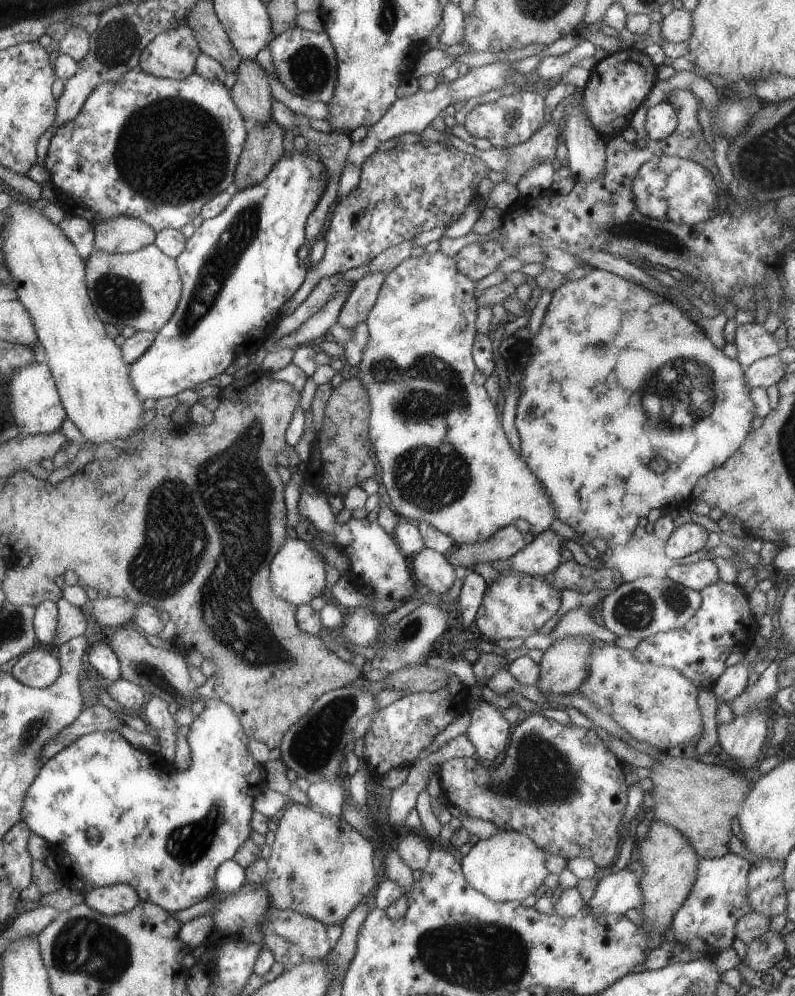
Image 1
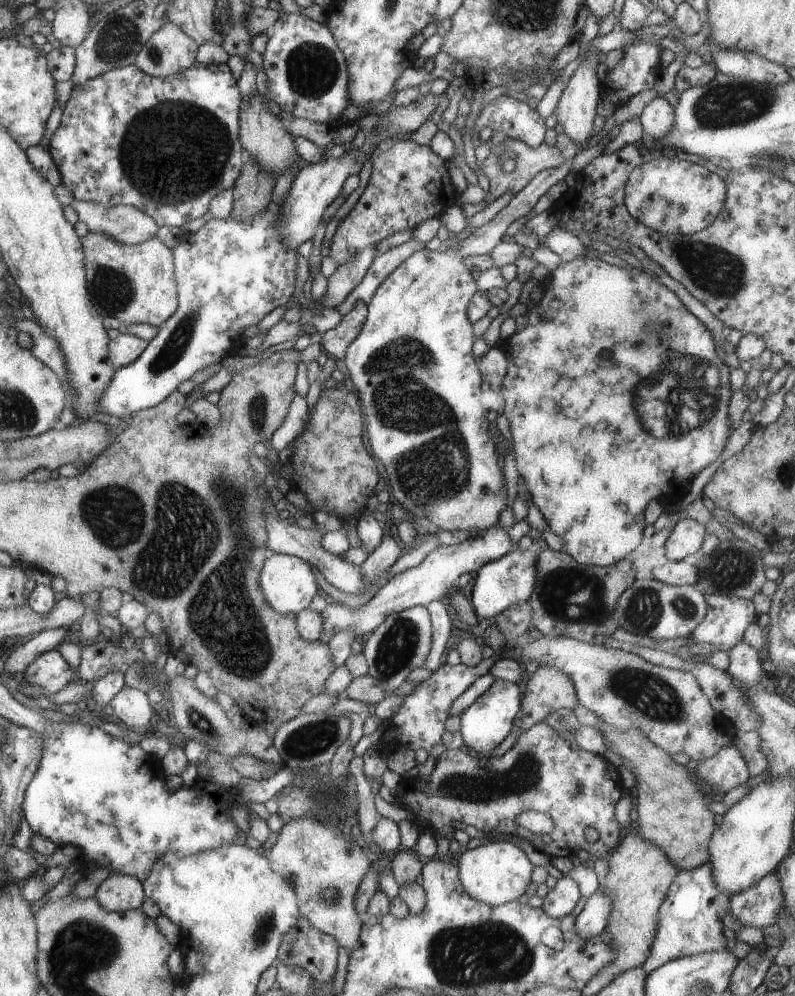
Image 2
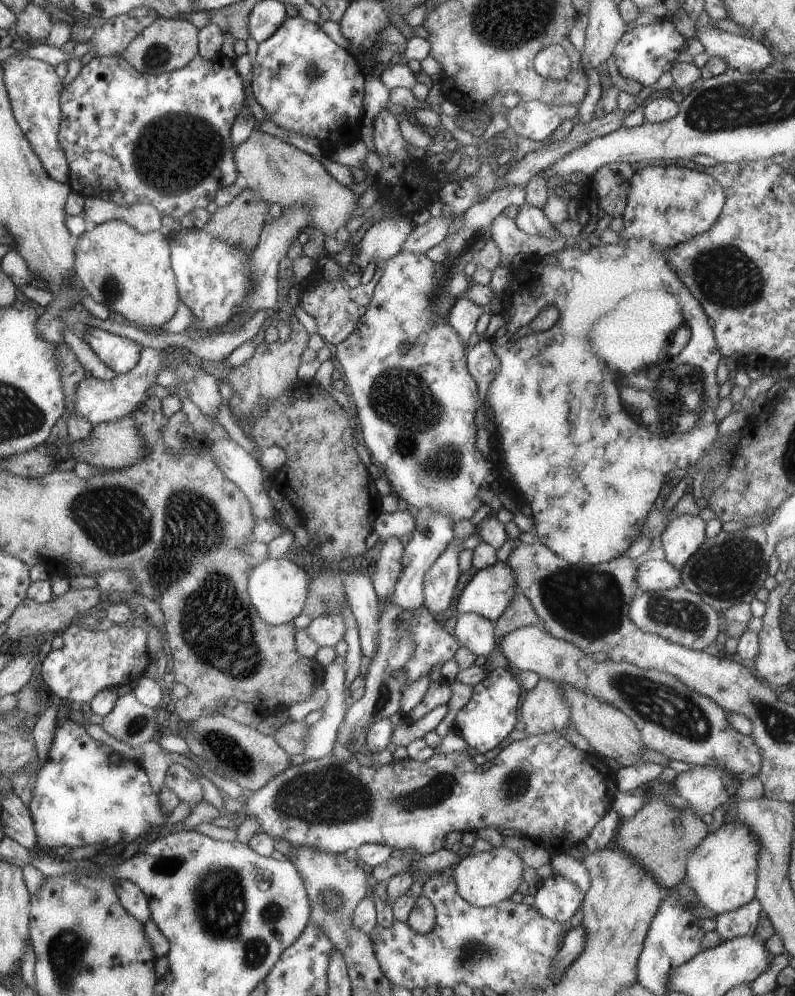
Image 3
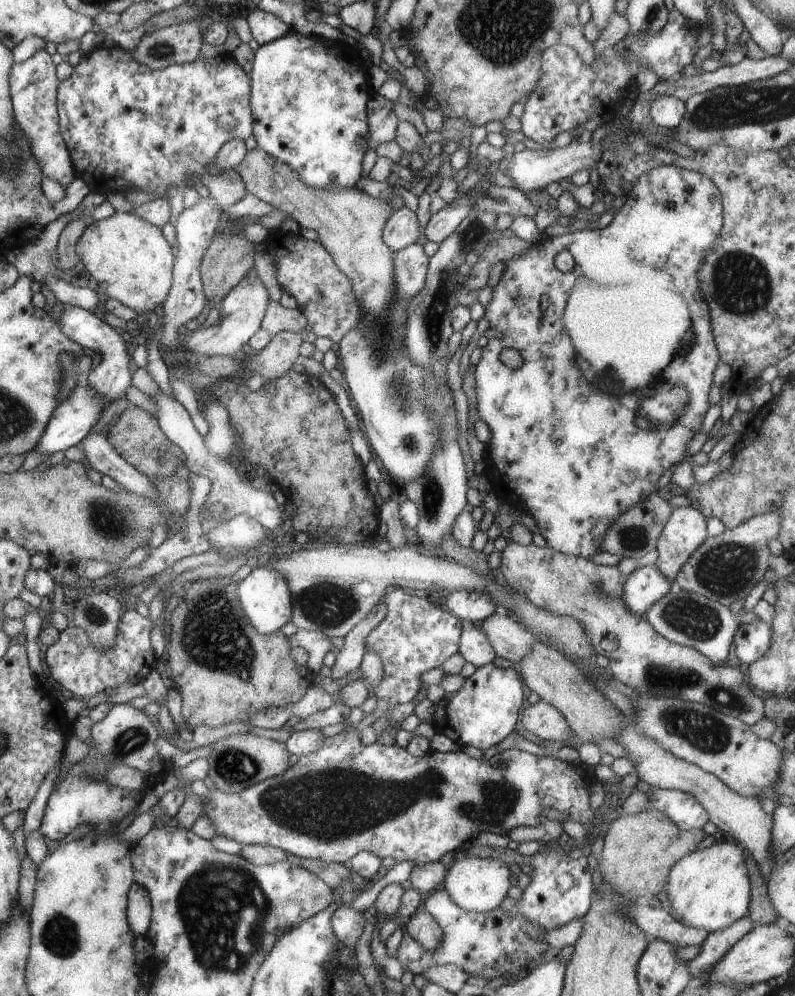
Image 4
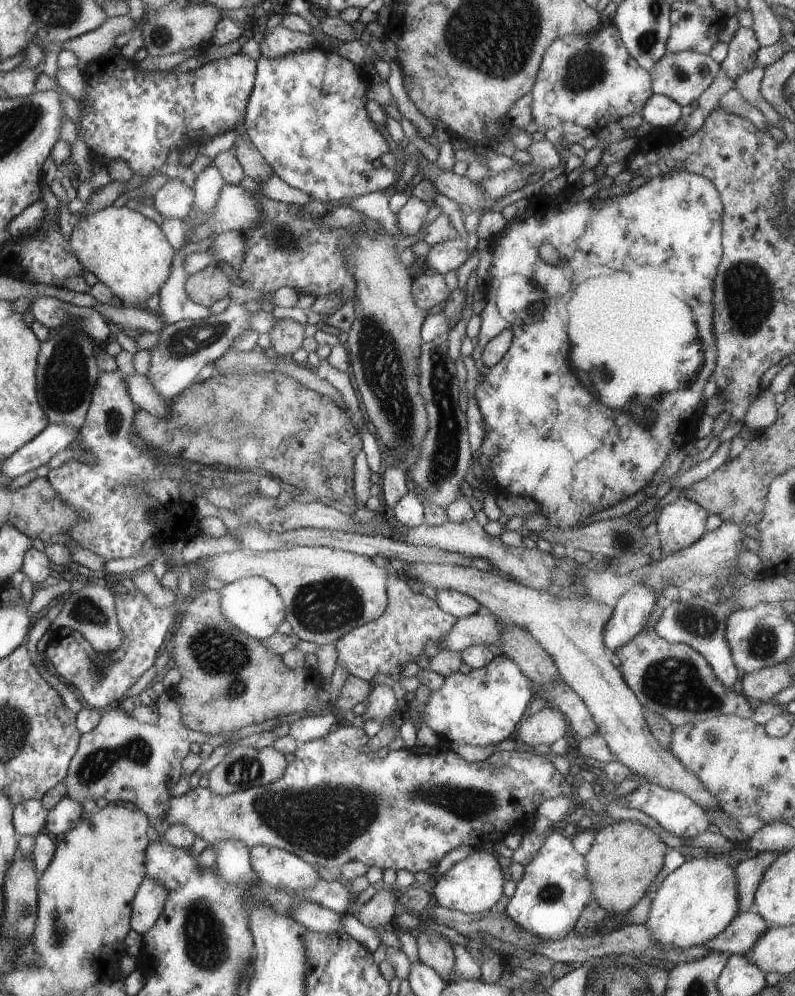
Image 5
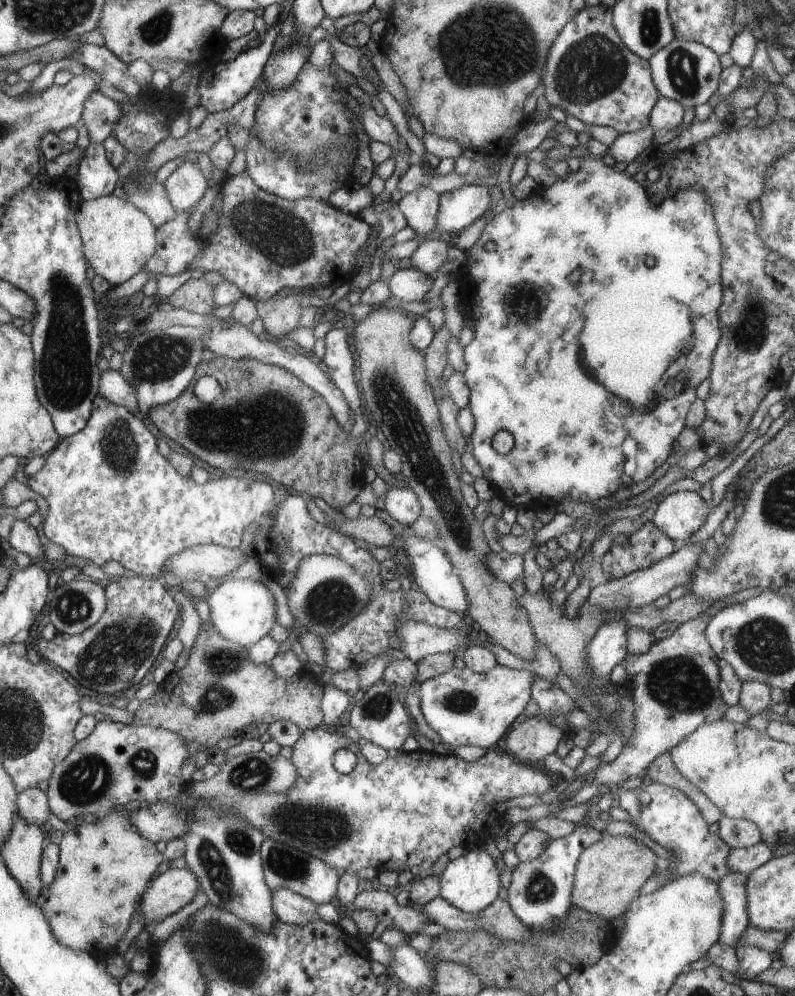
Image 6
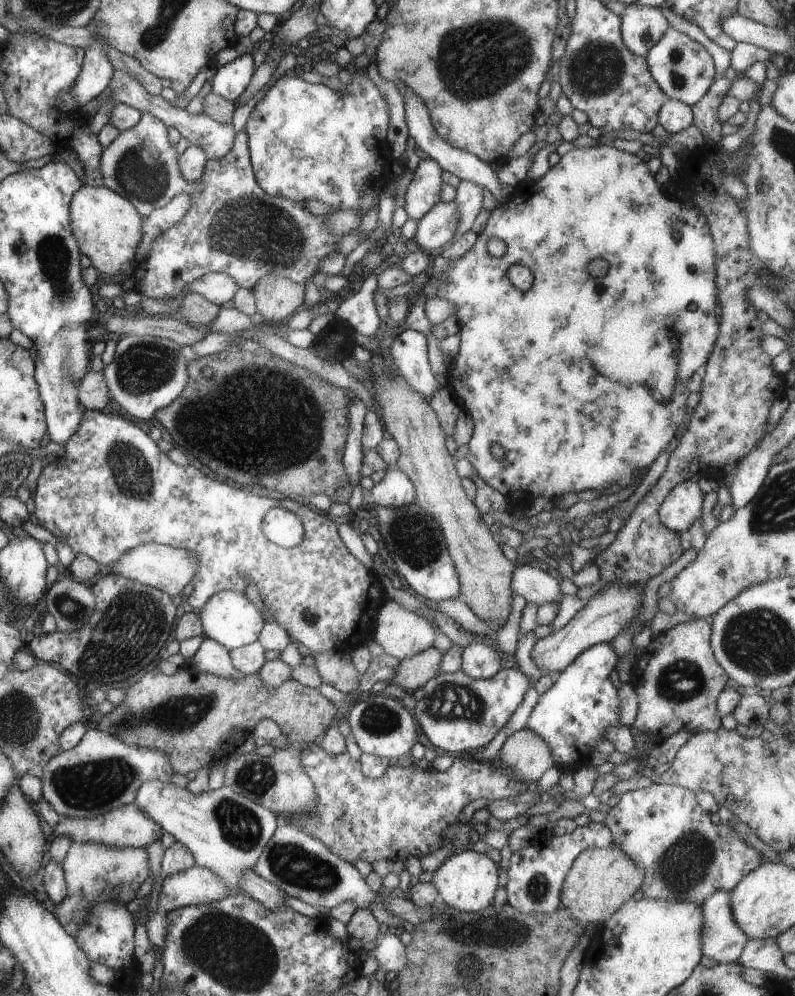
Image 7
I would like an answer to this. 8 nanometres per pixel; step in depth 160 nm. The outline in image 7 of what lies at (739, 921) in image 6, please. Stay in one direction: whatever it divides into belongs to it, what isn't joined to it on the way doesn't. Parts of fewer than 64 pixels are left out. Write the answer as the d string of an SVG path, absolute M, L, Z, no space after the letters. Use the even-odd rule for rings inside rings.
M718 890L701 904L702 908L702 956L716 960L717 964L737 963L744 951L748 936L736 926L730 908L730 892Z

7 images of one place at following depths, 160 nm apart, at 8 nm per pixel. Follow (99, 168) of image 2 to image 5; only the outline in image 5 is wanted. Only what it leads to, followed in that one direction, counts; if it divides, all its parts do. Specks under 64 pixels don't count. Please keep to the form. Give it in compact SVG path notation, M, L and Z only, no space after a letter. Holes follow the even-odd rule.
M115 49L114 51L110 51L106 57L100 58L100 60L90 61L85 66L84 70L82 70L83 77L86 81L86 96L83 101L78 102L80 108L80 122L77 124L77 136L80 136L80 140L84 140L84 144L88 147L91 163L100 163L108 168L109 163L113 160L124 160L130 167L130 170L132 170L135 178L138 176L152 177L165 169L165 162L168 160L170 150L178 150L178 152L180 152L196 144L200 146L201 142L206 142L206 138L214 138L214 136L232 132L232 130L240 131L239 135L243 135L241 130L243 129L245 114L247 112L247 102L255 86L256 71L257 62L240 54L230 55L229 57L215 61L207 60L199 69L184 73L175 71L174 68L169 71L141 70L136 66L136 61L126 59L120 54L119 50Z

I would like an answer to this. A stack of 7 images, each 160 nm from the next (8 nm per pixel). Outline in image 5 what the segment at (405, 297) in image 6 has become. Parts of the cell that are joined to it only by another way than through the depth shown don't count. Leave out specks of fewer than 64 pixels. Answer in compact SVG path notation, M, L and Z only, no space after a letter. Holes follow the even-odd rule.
M436 272L420 273L413 278L412 286L416 304L423 311L428 311L436 304L446 302L451 293L444 281L444 276Z

